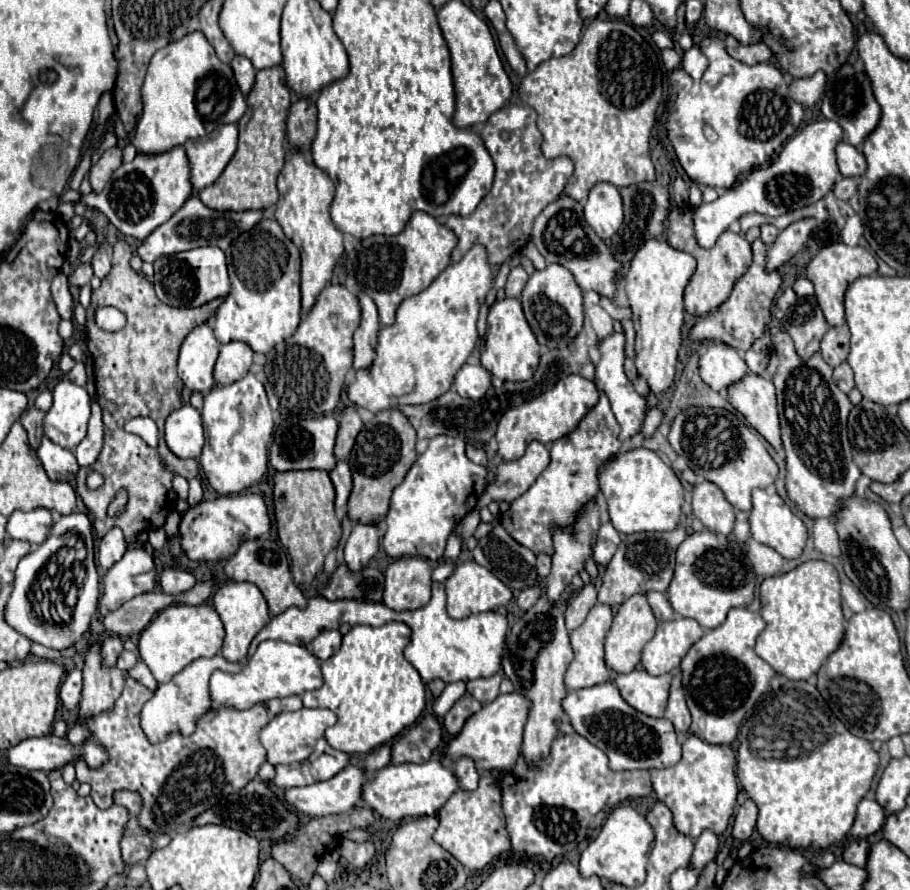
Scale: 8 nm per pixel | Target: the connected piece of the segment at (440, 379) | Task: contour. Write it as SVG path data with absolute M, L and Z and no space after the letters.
M476 244L426 290L406 298L396 312L396 322L380 330L376 360L368 370L356 372L356 382L348 386L348 398L356 406L380 412L400 404L424 404L448 392L456 372L476 346L476 320L480 306L492 290L492 280L488 252Z

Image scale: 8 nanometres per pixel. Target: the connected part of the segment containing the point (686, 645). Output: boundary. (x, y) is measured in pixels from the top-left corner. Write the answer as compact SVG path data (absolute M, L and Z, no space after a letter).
M692 618L660 622L654 638L642 650L642 666L652 676L672 672L702 634L702 626Z

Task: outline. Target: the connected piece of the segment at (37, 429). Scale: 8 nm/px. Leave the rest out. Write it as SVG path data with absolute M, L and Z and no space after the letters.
M28 408L20 416L20 422L22 422L22 426L28 432L32 448L38 448L38 444L40 444L40 438L42 438L42 420L44 420L44 412L38 410L38 408Z

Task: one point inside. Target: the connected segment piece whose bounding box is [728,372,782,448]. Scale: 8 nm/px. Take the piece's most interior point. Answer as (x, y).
(753, 396)

